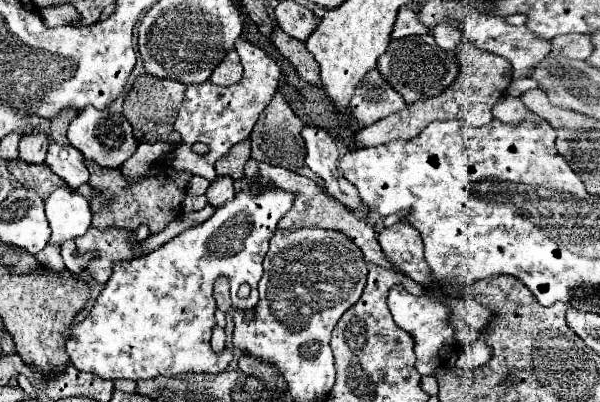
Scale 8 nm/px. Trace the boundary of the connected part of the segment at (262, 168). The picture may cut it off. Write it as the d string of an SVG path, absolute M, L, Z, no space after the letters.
M258 163L258 173L256 177L252 179L252 185L250 185L250 195L260 195L260 189L262 187L268 187L268 185L274 185L282 191L290 191L294 195L294 203L290 207L290 211L280 219L278 223L278 229L286 229L286 231L294 231L294 229L306 229L306 227L320 227L320 229L334 229L334 231L342 231L348 239L352 239L360 251L364 253L364 259L366 263L374 263L374 265L380 265L380 267L386 267L386 269L394 269L388 259L384 257L378 241L376 241L376 231L360 217L356 217L350 209L346 209L342 203L338 203L338 199L332 199L332 195L328 195L316 181L308 179L308 177L302 177L294 171L288 171L284 167L274 167L270 163Z

